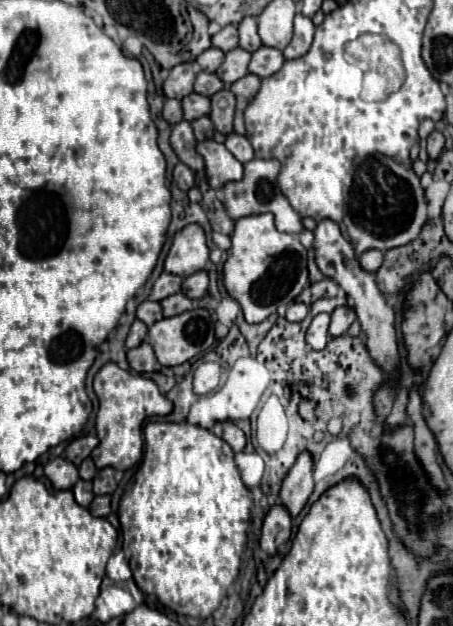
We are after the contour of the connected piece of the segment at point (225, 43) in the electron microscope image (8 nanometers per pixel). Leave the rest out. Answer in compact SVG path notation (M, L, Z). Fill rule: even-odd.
M229 24L225 28L221 28L215 36L213 36L213 46L223 50L223 52L229 52L233 48L237 48L237 26Z

